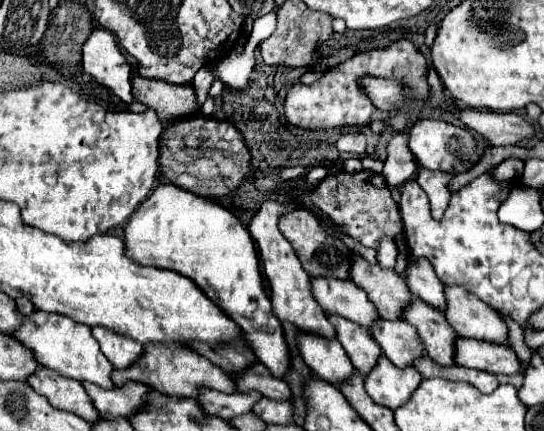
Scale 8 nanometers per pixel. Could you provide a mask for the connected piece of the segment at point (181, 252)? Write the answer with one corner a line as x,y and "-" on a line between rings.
160,184
124,226
126,252
142,266
188,276
252,338
252,350
276,378
290,370
290,352
280,320
272,314
262,286
260,262
250,232
242,222
210,198
196,196
174,184

